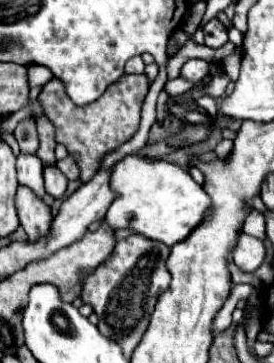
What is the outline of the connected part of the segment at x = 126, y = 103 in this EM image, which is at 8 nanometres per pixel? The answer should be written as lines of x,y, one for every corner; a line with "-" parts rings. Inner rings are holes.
144,74
136,76
122,76
118,82
106,88
106,92
92,104
76,106
72,100
68,100
66,90
62,82
50,80
44,90
40,92
38,100
44,108
44,114
54,124
56,144
64,144
68,154
76,158
76,164
80,168
80,182
88,182
100,168
104,156
112,150
116,150
120,144
130,140
140,124
140,110
142,102
148,94
150,82

